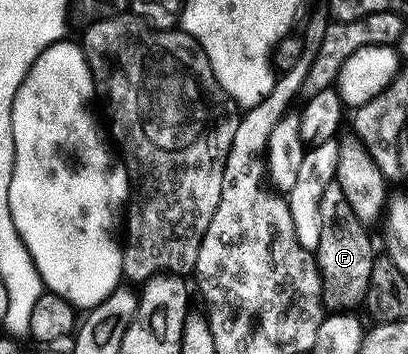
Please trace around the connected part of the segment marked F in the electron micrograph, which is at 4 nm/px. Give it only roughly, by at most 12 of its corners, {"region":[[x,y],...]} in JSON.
{"region":[[342,188],[322,192],[314,252],[324,305],[352,312],[368,296],[369,227]]}

